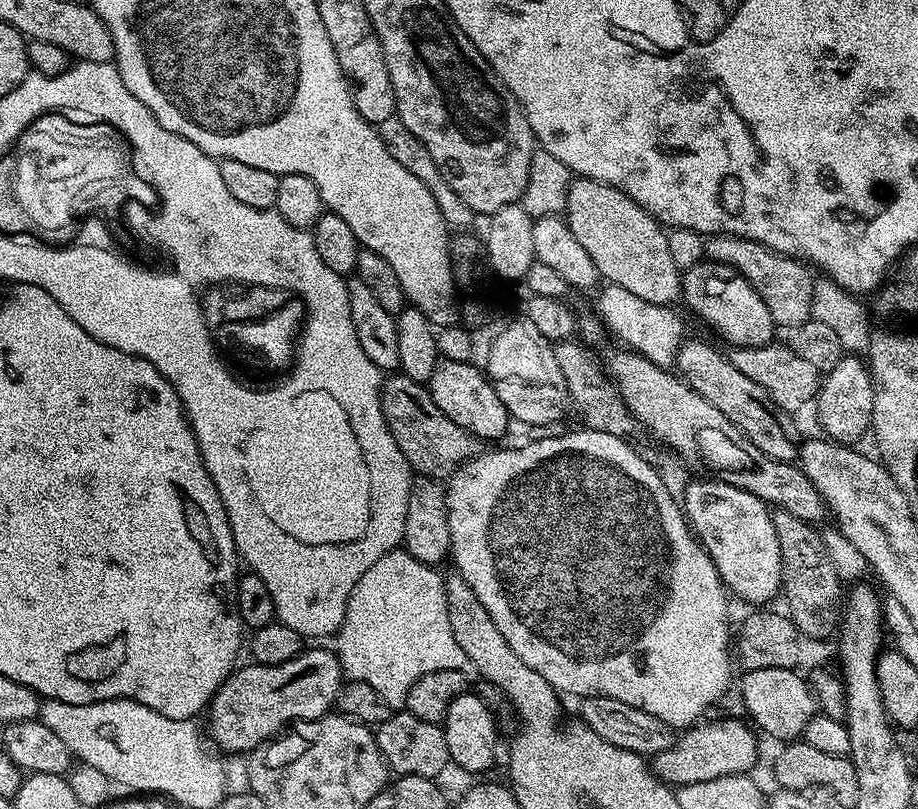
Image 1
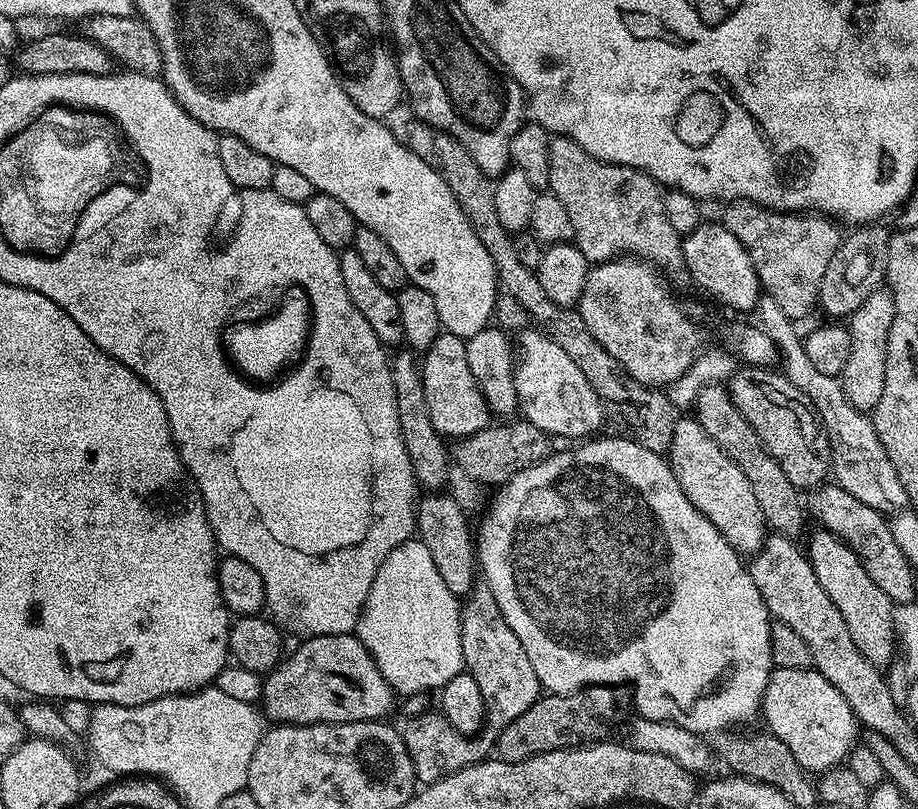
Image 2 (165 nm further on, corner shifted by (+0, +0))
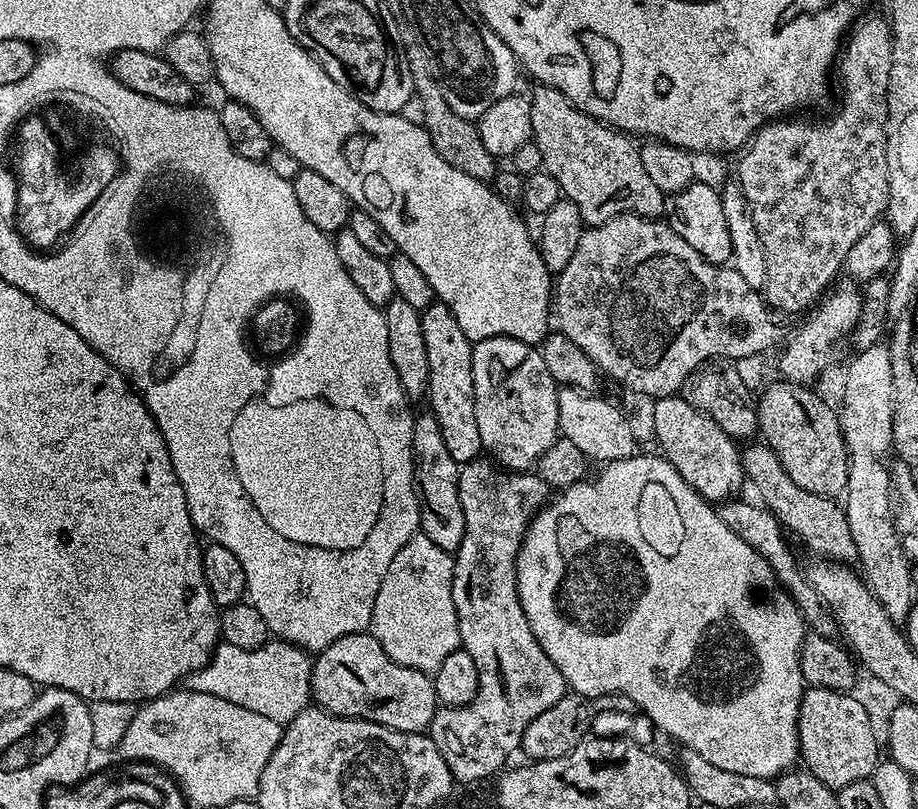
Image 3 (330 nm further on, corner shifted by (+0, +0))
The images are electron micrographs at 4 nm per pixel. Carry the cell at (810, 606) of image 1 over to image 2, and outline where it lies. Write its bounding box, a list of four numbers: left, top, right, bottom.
[694,384,806,537]

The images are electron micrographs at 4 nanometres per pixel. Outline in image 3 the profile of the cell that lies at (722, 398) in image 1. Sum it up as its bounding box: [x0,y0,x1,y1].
[758,378,848,497]

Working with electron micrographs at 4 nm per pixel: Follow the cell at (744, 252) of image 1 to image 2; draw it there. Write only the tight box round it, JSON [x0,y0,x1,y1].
[722,200,841,321]

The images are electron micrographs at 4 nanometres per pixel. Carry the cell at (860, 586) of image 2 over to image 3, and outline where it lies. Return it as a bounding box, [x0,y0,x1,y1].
[740,443,858,564]

